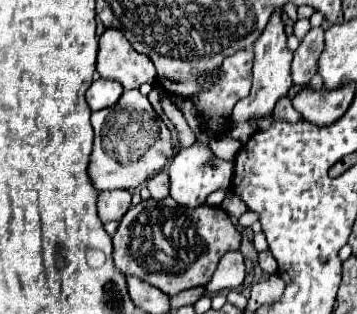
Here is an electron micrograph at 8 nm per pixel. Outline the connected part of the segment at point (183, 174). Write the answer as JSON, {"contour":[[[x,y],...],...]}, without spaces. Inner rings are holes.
{"contour":[[[196,141],[192,147],[182,149],[174,159],[172,165],[168,167],[170,173],[170,197],[184,205],[184,207],[198,207],[206,201],[206,197],[216,191],[216,189],[230,189],[232,173],[234,173],[234,163],[232,161],[222,161],[218,159],[210,147],[202,141]]]}

